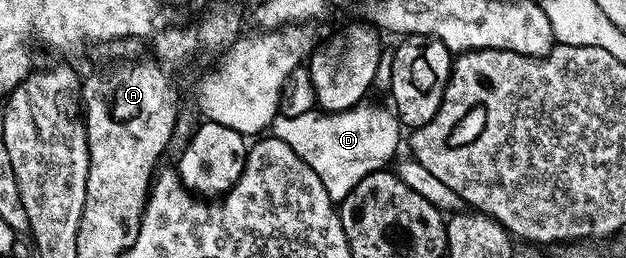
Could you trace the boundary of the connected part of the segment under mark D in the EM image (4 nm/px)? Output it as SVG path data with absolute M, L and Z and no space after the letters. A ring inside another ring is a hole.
M368 103L340 112L310 111L292 117L280 112L272 120L271 135L286 142L318 174L333 203L343 201L362 178L387 167L400 144L404 130L395 113L389 107Z

